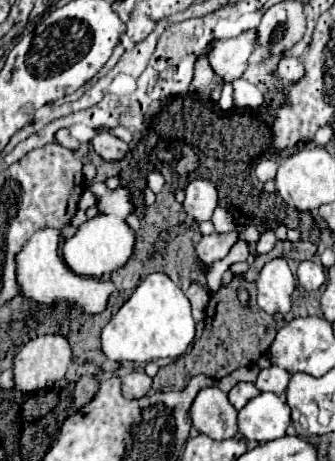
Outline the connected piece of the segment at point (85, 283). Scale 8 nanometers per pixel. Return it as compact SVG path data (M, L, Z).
M56 228L38 230L28 240L24 250L18 254L16 262L18 262L20 294L24 294L26 298L38 304L54 304L64 300L80 306L84 312L90 312L90 314L102 312L114 292L114 284L110 280L94 280L94 278L84 278L74 272L68 272L68 266L64 264L58 252L58 238L60 238L60 232Z

